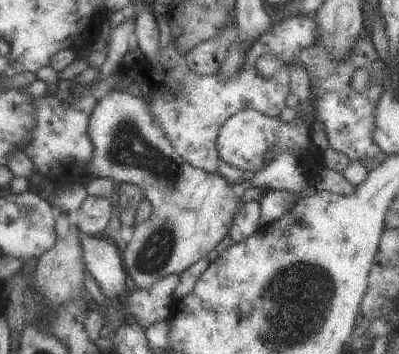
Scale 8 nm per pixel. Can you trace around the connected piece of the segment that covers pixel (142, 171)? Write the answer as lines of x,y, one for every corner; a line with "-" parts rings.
111,87
92,108
86,131
92,146
91,158
84,166
86,172
72,183
85,185
99,177
107,177
118,185
129,183
144,190
144,196
151,205
150,215
143,222
132,224
131,239
121,252
121,262
131,286
144,289
164,276
178,275
190,264
203,258
226,236
228,224
241,206
238,187
227,184
222,176
206,173
181,160
167,137
164,137
161,127
154,121
143,97
132,95
119,87

